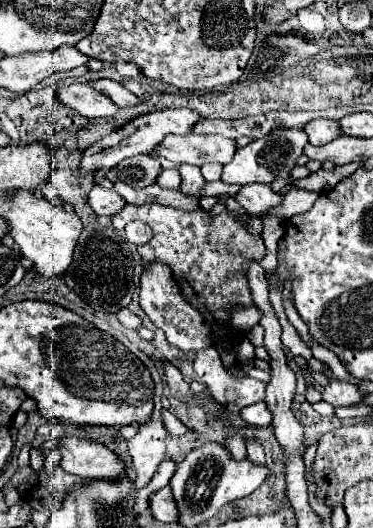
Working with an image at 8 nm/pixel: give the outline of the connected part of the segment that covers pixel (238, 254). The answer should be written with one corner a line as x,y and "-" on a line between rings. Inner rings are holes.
159,203
125,205
123,211
113,217
113,227
125,229
125,225
135,219
147,223
153,229
153,239
147,245
137,247
141,265
147,267
149,263
161,261
171,269
177,285
181,287
183,299
203,313
203,323
211,327
215,343
239,345
243,339
247,339
243,333
233,329
229,321
235,307
255,305
247,271
253,261
259,263
267,255
263,237
253,235
247,229
247,223
231,211
223,211
217,217
211,217
205,209
183,211

